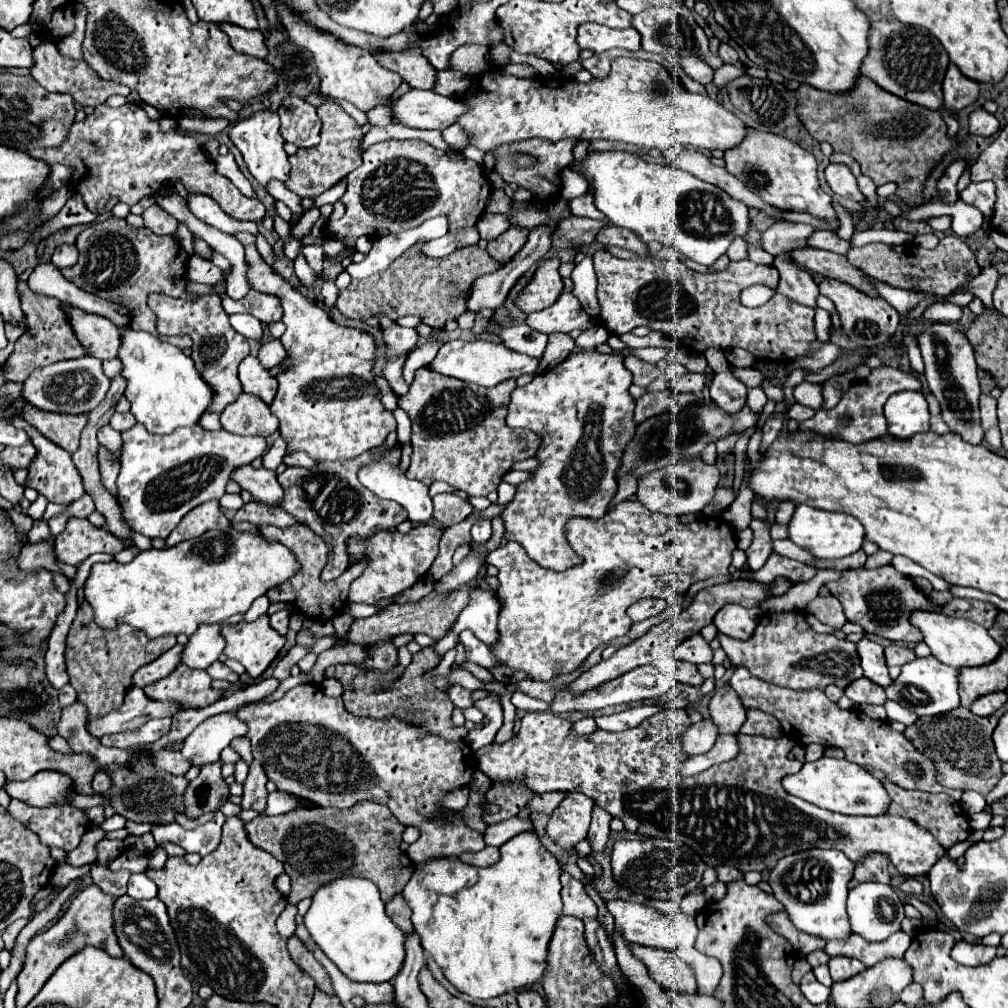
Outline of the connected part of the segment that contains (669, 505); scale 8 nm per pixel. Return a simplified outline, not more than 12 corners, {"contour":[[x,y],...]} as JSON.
{"contour":[[701,456],[639,480],[637,500],[671,518],[701,512],[719,470]]}

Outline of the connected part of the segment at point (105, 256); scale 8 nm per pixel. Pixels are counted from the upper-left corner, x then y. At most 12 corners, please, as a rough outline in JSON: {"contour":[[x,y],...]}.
{"contour":[[121,218],[77,236],[63,276],[127,306],[155,334],[147,296],[185,292],[187,252]]}

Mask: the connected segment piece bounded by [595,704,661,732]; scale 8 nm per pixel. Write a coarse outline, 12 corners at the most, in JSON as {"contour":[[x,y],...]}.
{"contour":[[637,706],[595,718],[601,730],[635,728],[661,706]]}

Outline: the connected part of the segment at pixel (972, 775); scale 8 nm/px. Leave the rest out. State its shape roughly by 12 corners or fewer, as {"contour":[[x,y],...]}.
{"contour":[[965,706],[903,736],[943,786],[987,796],[1003,776],[991,740],[1001,712]]}

